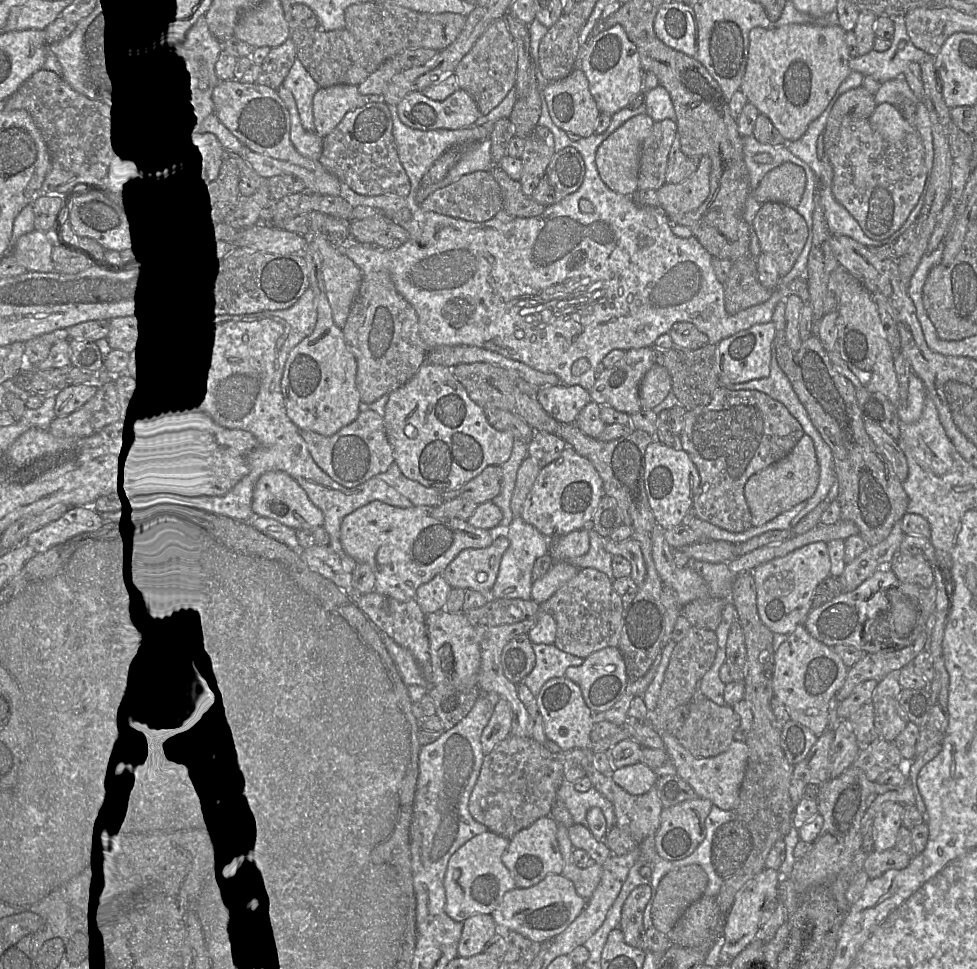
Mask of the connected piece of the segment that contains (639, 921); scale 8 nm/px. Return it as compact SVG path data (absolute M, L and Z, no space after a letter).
M641 885L629 894L622 908L620 930L625 942L635 948L644 949L646 929L643 916L650 899L650 885Z

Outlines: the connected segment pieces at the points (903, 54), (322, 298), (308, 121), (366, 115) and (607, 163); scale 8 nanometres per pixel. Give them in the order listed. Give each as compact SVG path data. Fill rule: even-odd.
M904 16L891 18L895 25L891 47L886 51L872 50L865 55L852 57L849 62L852 71L872 76L881 84L903 75L909 63L920 64L929 55L911 42Z
M308 240L304 251L304 259L309 274L309 287L315 295L317 303L317 322L313 332L297 344L289 353L281 379L281 391L286 413L289 419L300 429L332 436L340 429L353 422L361 412L361 395L357 385L357 361L349 349L343 329L336 325L331 307L327 300L322 274L322 259L315 245Z
M296 58L283 84L293 95L301 124L306 131L314 131L312 101L320 88Z
M384 101L367 103L347 112L337 127L323 138L322 152L317 161L358 194L394 193L405 197L410 193L410 182L399 160L392 131L388 105Z
M646 113L636 115L616 129L599 146L596 166L603 182L613 191L634 196L638 191L640 155L645 139L651 134L655 121Z

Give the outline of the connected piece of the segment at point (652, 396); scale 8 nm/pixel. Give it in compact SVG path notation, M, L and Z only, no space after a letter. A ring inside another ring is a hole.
M655 364L640 384L640 404L643 410L653 410L672 391L671 376L663 366Z

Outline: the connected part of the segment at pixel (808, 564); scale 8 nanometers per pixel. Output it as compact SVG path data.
M815 542L808 544L806 546L803 546L797 550L794 550L790 553L788 553L785 556L774 558L766 563L763 563L756 568L752 570L753 572L753 577L755 580L755 585L756 585L756 590L757 590L757 609L758 609L758 614L761 619L761 621L773 632L773 633L780 633L780 634L785 634L789 635L791 634L799 624L803 624L807 614L810 612L811 609L811 598L813 596L813 593L818 586L818 584L823 581L825 578L830 576L830 568L831 568L831 563L830 563L830 558L829 558L829 553L827 549L827 544L825 542Z

